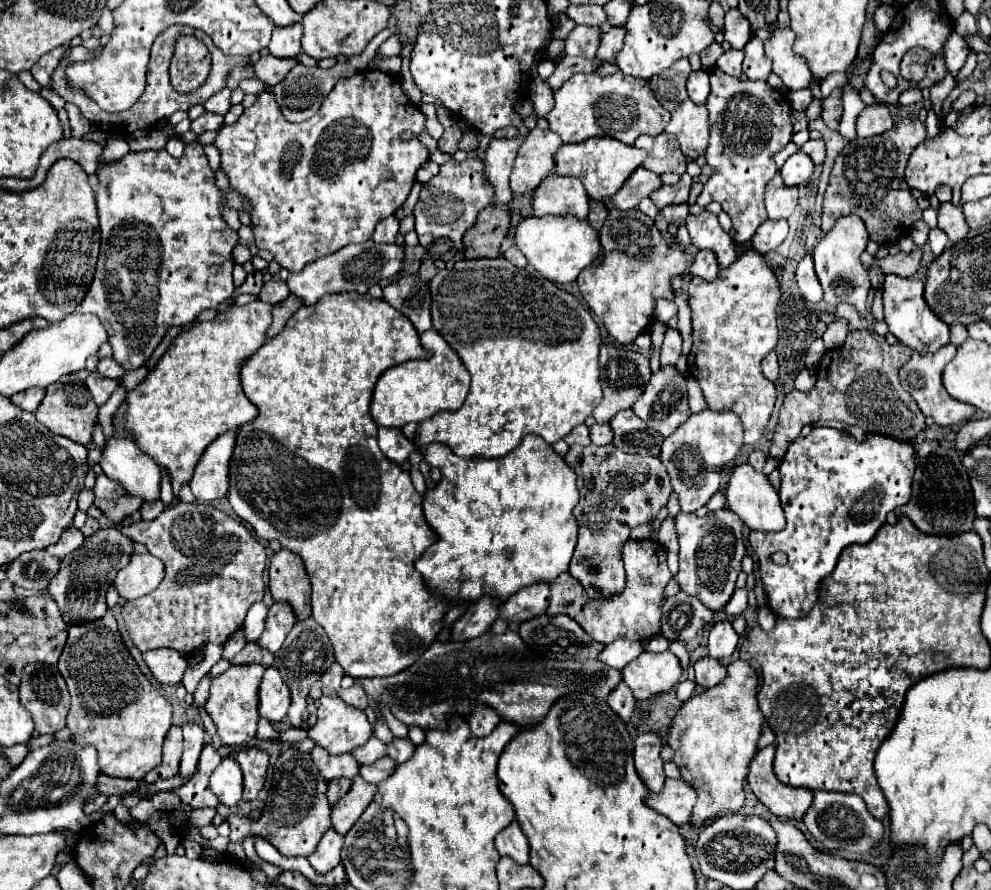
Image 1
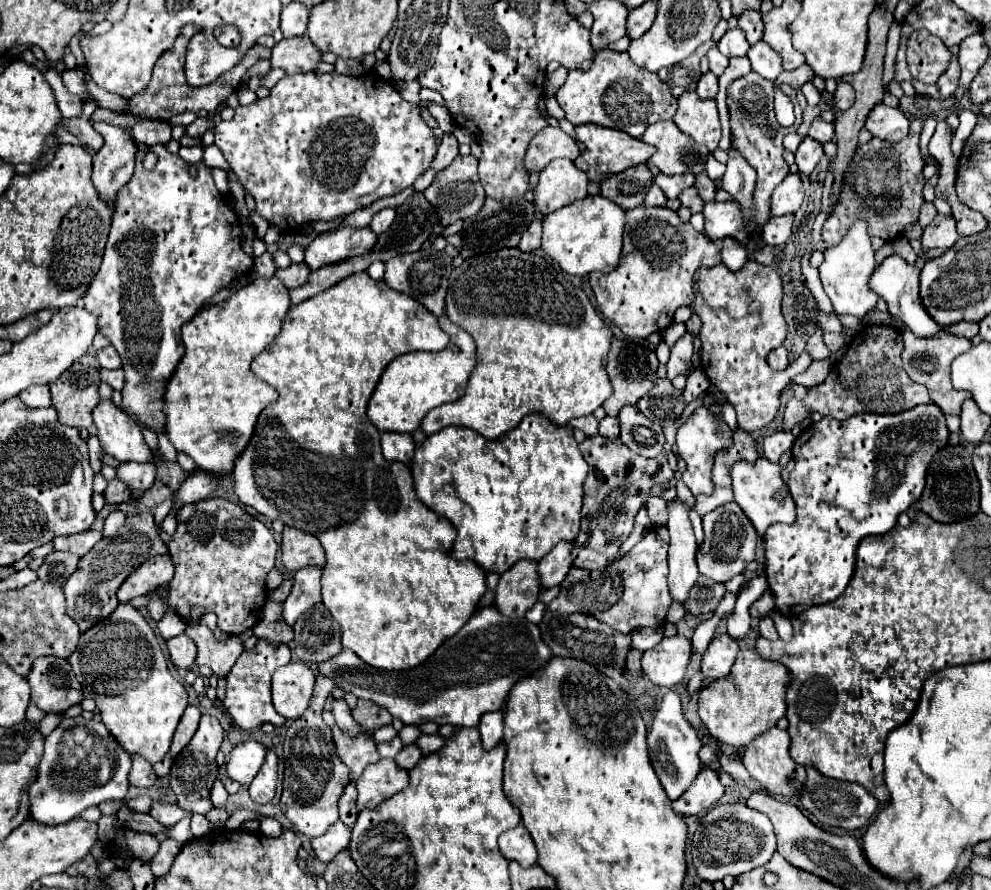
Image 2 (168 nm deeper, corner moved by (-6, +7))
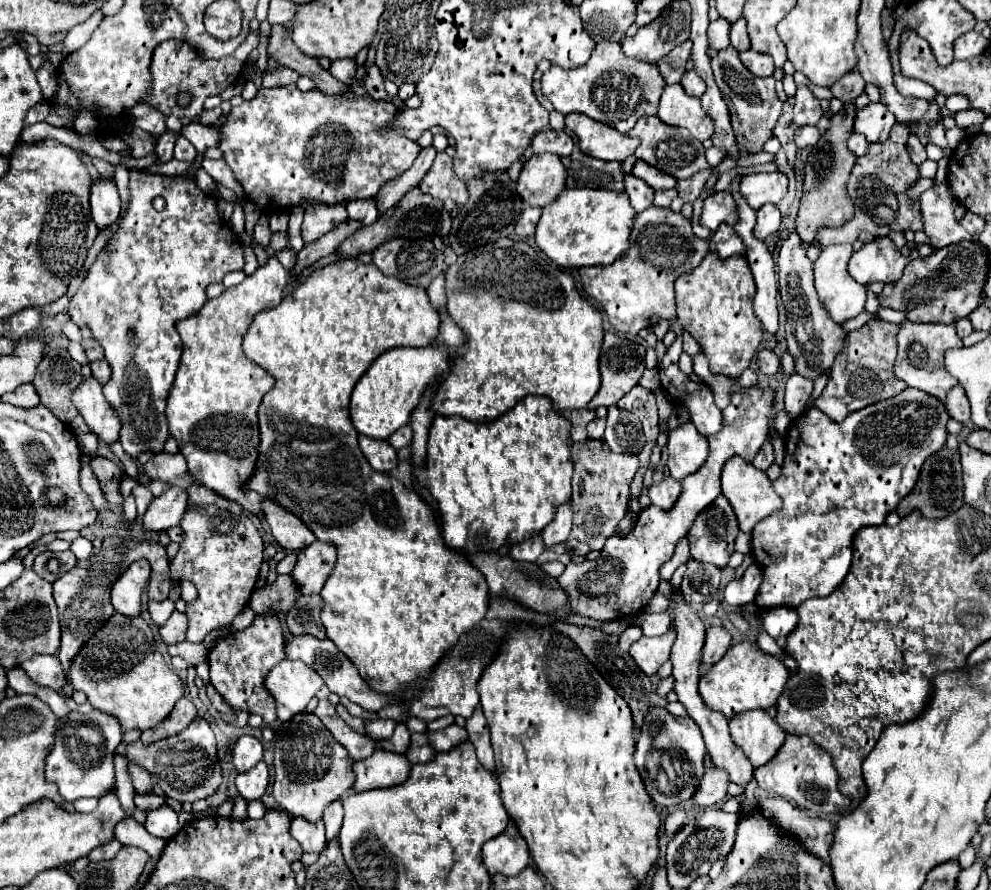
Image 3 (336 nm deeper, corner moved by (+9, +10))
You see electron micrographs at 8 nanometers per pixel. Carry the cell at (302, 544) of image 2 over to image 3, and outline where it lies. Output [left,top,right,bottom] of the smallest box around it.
[261,500,315,552]

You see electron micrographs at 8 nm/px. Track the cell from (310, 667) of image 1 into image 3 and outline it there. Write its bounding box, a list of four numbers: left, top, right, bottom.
[285,596,327,640]

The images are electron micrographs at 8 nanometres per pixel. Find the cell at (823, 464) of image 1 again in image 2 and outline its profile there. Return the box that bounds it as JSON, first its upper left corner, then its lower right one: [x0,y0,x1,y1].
[764,403,948,619]

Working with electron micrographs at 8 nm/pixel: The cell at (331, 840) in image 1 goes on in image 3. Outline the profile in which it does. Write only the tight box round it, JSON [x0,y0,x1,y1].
[291,818,327,854]

